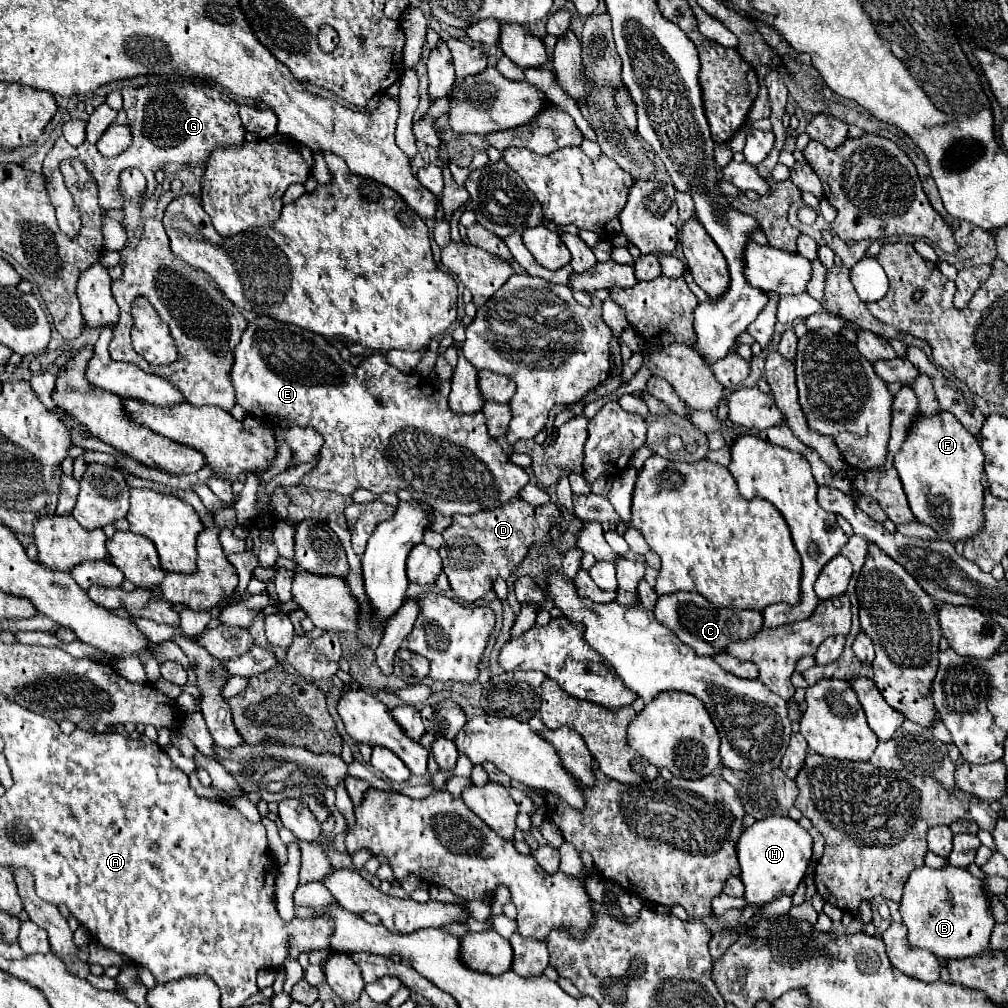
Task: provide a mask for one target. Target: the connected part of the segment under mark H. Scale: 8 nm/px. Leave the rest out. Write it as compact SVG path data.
M771 815L743 829L737 841L737 859L741 865L741 881L745 883L747 903L763 905L775 901L781 895L793 895L805 875L807 863L811 859L811 847L811 835L791 817Z

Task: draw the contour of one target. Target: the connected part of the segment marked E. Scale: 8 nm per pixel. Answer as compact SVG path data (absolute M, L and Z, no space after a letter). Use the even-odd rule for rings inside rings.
M255 317L245 333L241 335L241 341L235 349L235 361L233 361L233 367L231 367L231 381L233 381L233 387L235 387L235 399L237 403L245 409L247 415L255 415L257 419L261 419L263 423L273 423L277 421L279 425L291 425L291 427L313 427L317 429L325 443L319 451L319 465L309 471L303 479L301 479L301 487L303 489L329 489L329 491L335 491L339 495L345 495L345 497L351 497L357 489L367 489L371 491L375 497L383 495L383 493L397 493L399 487L401 489L407 489L411 491L413 499L417 499L419 503L431 507L431 515L443 515L443 517L453 517L457 513L477 513L477 511L483 511L483 509L497 509L501 507L503 503L507 503L509 499L517 497L519 489L525 487L525 471L517 465L513 465L509 461L509 457L503 453L501 445L489 437L487 433L487 427L485 427L485 419L483 419L483 413L475 413L475 415L467 415L467 417L455 417L451 411L449 411L449 405L447 405L447 397L443 397L439 391L435 391L435 385L427 383L429 379L421 377L419 373L401 373L397 367L393 367L381 353L373 353L371 357L365 357L359 365L353 365L351 361L343 359L339 349L335 345L331 345L325 337L317 335L317 333L309 333L307 329L301 329L297 325L289 325L289 323L281 323L281 321L275 321L271 317Z

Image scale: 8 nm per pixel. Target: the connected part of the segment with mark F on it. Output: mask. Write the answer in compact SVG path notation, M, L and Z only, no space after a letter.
M947 411L917 415L907 439L895 455L909 507L919 523L931 525L943 541L973 537L983 525L983 451L979 441L967 433Z

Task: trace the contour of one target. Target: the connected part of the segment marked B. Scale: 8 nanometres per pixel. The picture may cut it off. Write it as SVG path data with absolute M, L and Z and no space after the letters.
M919 867L915 869L909 879L905 881L903 899L899 903L899 911L903 917L903 923L909 929L909 943L913 947L929 949L939 959L961 959L961 957L973 957L981 955L989 947L989 937L995 927L995 919L989 907L989 897L983 889L981 879L973 877L967 869L961 867L945 867L945 869L931 869L931 867Z

